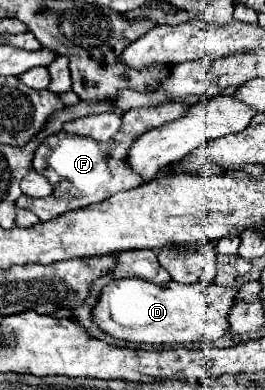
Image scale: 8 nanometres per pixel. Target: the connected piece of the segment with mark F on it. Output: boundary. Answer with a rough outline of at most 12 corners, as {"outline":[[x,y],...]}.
{"outline":[[179,103],[129,109],[107,143],[53,133],[33,157],[53,195],[22,194],[41,221],[143,185],[129,145],[179,119]]}

